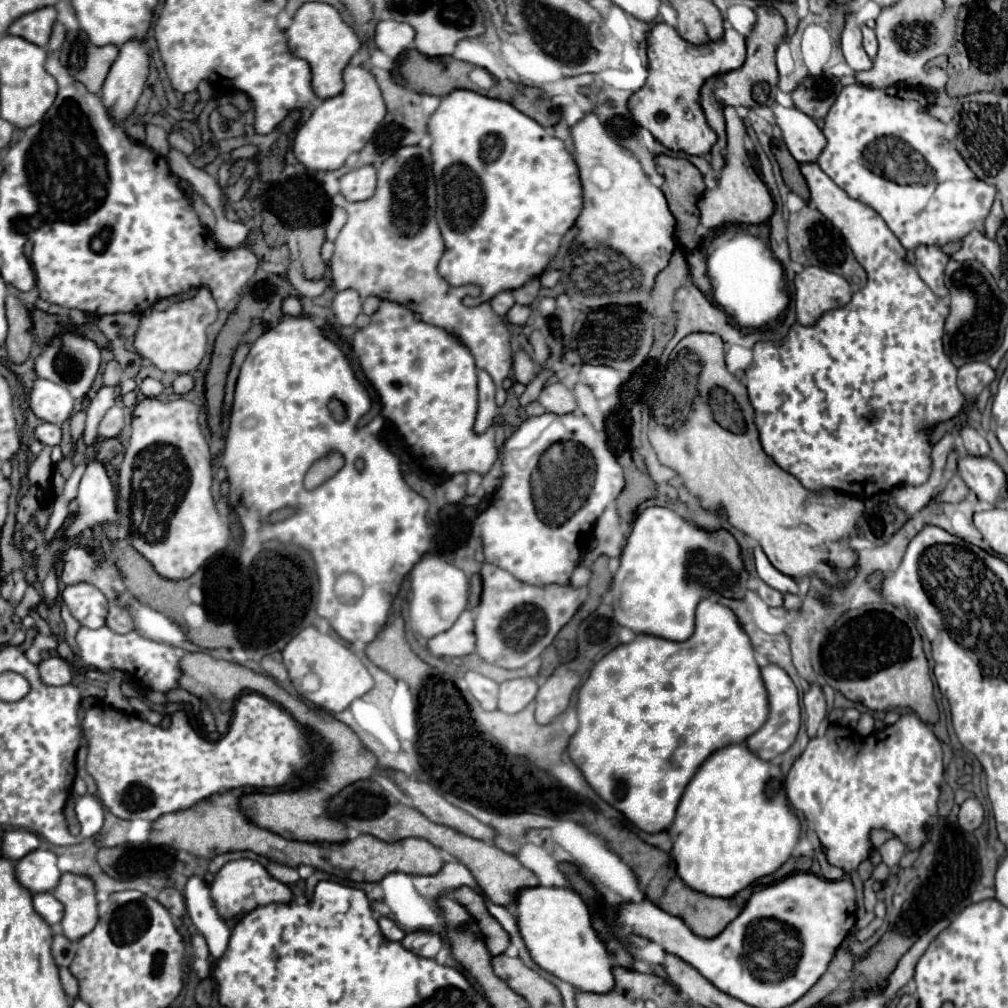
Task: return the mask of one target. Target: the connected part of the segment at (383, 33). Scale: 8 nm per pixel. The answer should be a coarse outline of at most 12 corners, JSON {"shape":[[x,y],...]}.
{"shape":[[380,21],[376,47],[398,59],[414,47],[408,23]]}

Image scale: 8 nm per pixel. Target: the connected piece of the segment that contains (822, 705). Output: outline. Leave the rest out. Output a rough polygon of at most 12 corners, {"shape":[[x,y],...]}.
{"shape":[[820,685],[804,693],[808,735],[816,737],[826,719],[826,699]]}

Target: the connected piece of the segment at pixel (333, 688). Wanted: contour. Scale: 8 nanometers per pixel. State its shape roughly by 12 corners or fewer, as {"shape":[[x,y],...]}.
{"shape":[[302,629],[282,659],[296,693],[330,713],[374,687],[340,639]]}

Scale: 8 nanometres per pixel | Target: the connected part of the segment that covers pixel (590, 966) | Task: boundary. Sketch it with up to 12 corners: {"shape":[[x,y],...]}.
{"shape":[[520,891],[538,967],[610,993],[614,961],[576,891]]}

